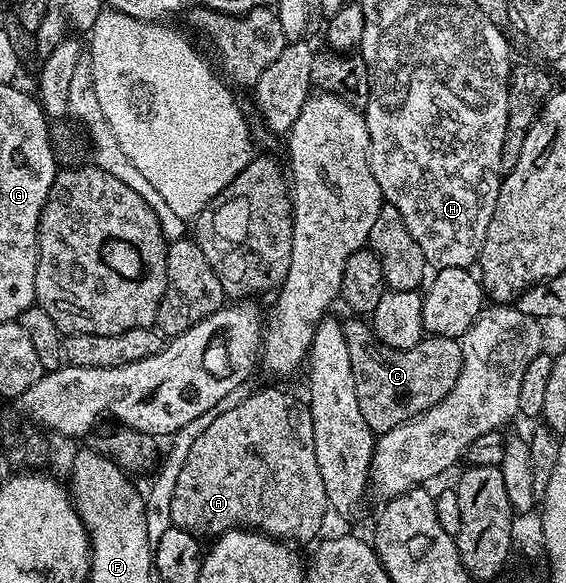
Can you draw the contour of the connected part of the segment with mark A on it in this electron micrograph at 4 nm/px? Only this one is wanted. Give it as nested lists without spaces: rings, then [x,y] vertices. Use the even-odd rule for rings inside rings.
[[[262,390],[251,398],[236,401],[234,408],[218,416],[192,445],[172,492],[173,525],[199,540],[214,540],[230,530],[245,528],[257,530],[267,538],[306,542],[323,533],[322,521],[326,514],[328,503],[324,479],[320,477],[320,464],[316,464],[312,416],[307,403],[293,398],[286,390]]]

